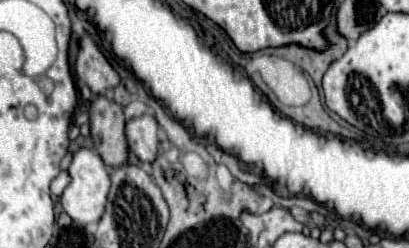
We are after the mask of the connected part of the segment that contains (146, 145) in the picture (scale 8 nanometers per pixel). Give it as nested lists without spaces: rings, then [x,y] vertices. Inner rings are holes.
[[[144,114],[144,116],[128,120],[126,122],[126,140],[128,140],[130,152],[134,152],[140,162],[152,162],[158,154],[158,122],[156,122],[156,118],[150,114]]]

